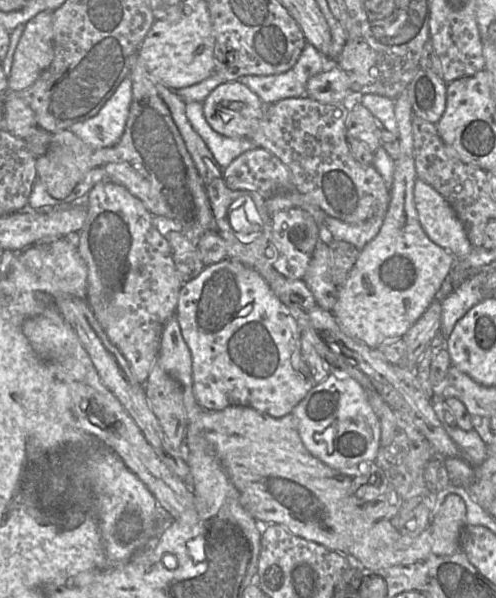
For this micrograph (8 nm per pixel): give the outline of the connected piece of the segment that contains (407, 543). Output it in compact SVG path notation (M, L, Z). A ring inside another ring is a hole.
M228 406L219 411L204 410L201 420L204 436L238 491L241 505L261 524L282 525L296 536L355 557L365 569L425 562L431 556L447 556L460 549L461 534L466 526L466 505L456 494L447 496L422 533L416 537L403 536L391 521L372 521L363 514L362 505L352 493L352 478L324 464L306 449L293 413L273 418L250 407Z

